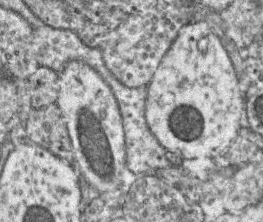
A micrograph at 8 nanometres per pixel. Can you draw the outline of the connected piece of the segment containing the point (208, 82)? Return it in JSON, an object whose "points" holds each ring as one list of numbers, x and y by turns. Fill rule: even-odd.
{"points":[[205,21,191,22,180,29,177,37,171,44,166,54,163,56,146,88,147,97,145,104,145,119,150,132,154,135,156,140,164,149,173,151,182,159,214,158,222,153,232,143,232,141,236,138,239,129,241,128,240,118,244,109,244,97,238,88,235,70,227,55,227,52,221,44,220,39]]}

